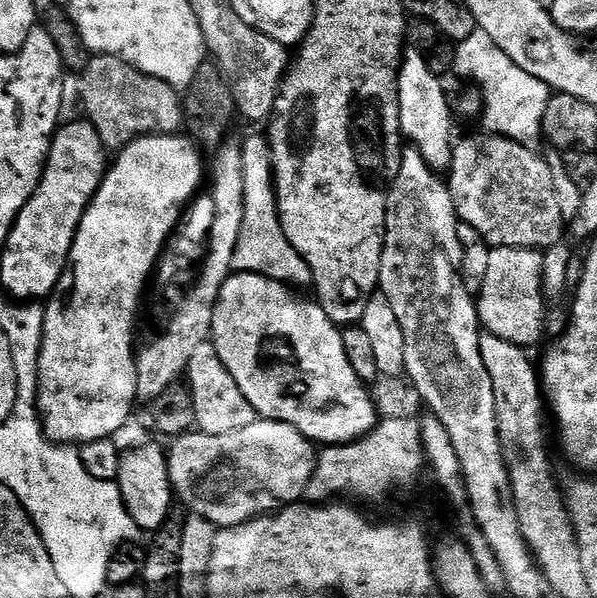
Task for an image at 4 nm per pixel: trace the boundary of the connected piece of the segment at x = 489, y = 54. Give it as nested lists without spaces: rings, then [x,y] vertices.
[[[476,30],[461,43],[455,44],[456,71],[464,79],[473,79],[478,91],[483,96],[484,119],[483,130],[502,138],[527,145],[535,144],[535,139],[541,138],[540,122],[546,113],[546,105],[550,98],[550,88],[538,77],[530,77],[526,69],[518,69],[485,31]]]

